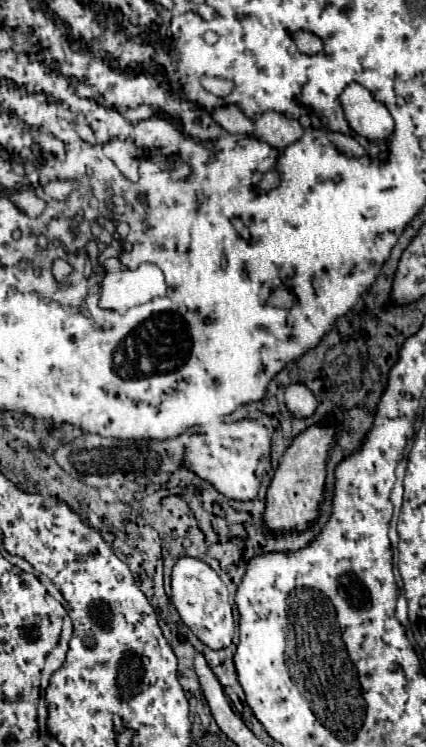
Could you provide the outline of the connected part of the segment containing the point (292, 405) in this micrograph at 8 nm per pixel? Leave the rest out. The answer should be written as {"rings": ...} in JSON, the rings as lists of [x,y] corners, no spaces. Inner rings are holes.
{"rings":[[[293,382],[285,388],[285,406],[289,408],[291,414],[295,416],[311,416],[315,412],[317,400],[315,394],[303,384],[303,382]]]}

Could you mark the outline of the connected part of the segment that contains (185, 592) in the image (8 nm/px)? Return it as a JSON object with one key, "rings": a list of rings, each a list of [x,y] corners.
{"rings":[[[179,558],[177,564],[173,566],[171,578],[173,578],[171,580],[171,586],[173,586],[171,600],[181,620],[191,628],[191,632],[211,650],[221,650],[221,648],[231,646],[235,624],[233,624],[227,586],[217,576],[217,572],[197,558]]]}

